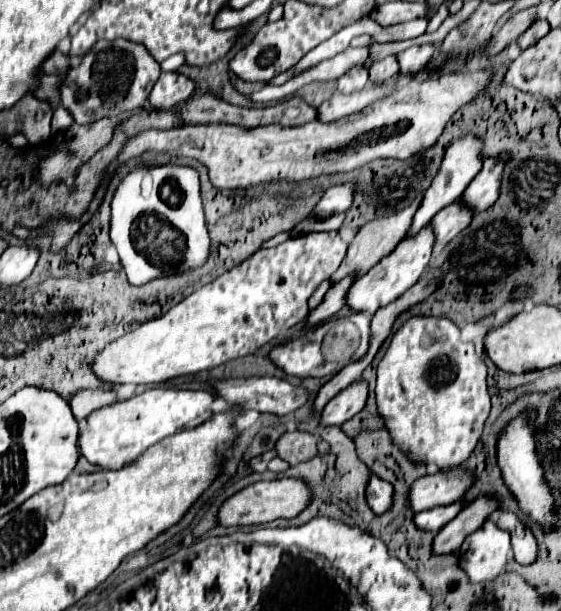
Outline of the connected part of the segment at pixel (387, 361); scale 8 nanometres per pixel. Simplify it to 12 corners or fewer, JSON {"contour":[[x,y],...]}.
{"contour":[[412,317],[376,405],[410,463],[448,469],[490,415],[488,367],[444,317]]}

